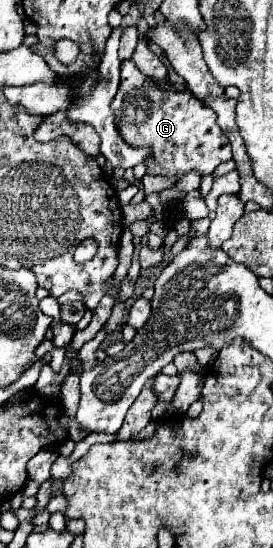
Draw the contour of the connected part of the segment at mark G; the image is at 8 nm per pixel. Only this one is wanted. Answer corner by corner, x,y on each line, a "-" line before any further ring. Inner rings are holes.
132,61
122,63
122,79
118,93
112,101
116,123
122,137
134,147
152,147
154,159
146,163
148,175
182,177
194,169
200,175
210,175
220,163
232,159
228,137
216,123
216,113
202,105
188,91
164,91
152,83
150,77
140,73

